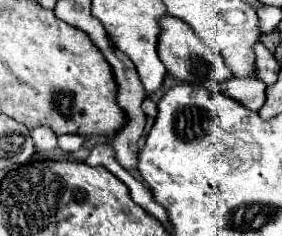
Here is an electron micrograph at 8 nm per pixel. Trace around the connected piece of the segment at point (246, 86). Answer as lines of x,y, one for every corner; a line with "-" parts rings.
231,78
225,82
213,82
211,90
217,94
229,96
243,104
251,112
259,112
259,108
265,102
265,86
261,80
251,80
251,78

